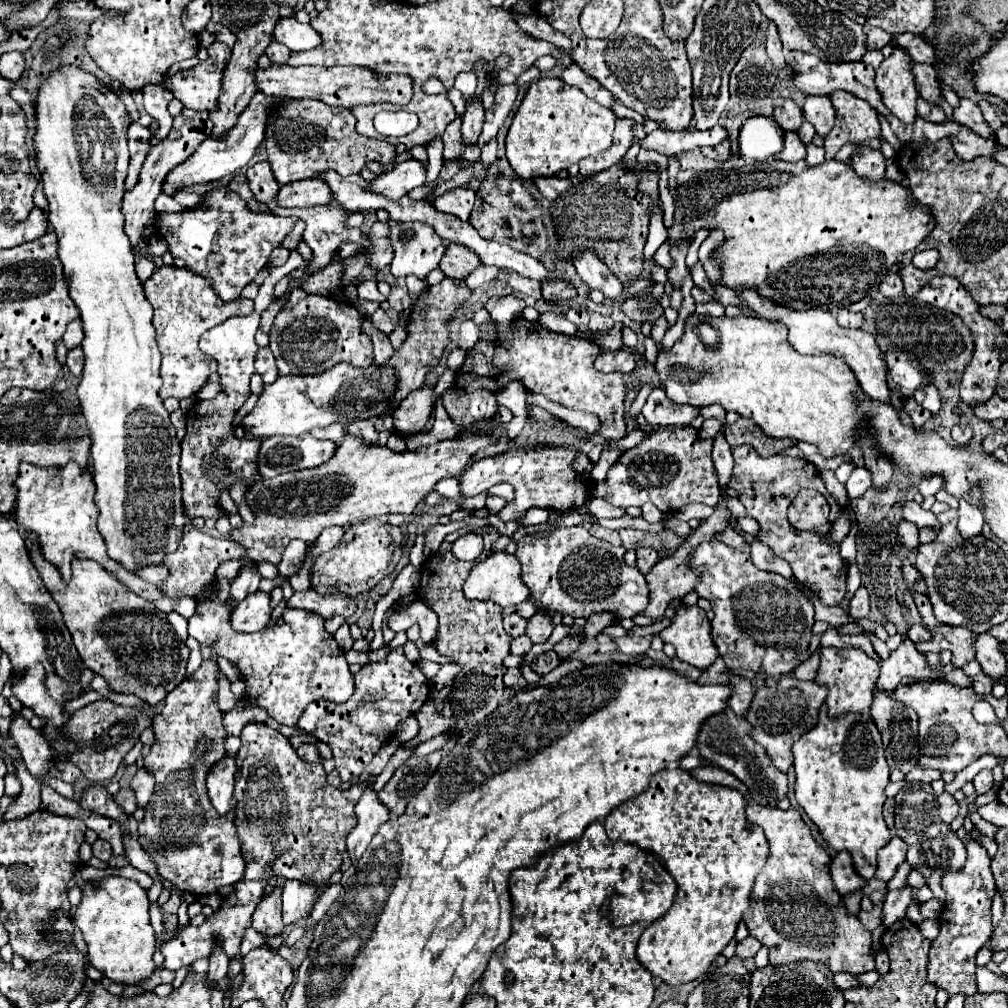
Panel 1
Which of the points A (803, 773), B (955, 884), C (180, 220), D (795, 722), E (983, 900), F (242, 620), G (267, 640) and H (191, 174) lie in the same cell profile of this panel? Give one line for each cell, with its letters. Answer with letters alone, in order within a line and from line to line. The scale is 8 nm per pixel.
A
B E
C
D
F
G
H

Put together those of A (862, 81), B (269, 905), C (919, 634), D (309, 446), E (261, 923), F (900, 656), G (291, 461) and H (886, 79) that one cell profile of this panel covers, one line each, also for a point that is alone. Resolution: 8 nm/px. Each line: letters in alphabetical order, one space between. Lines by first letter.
A
B E
C
D G
F
H

